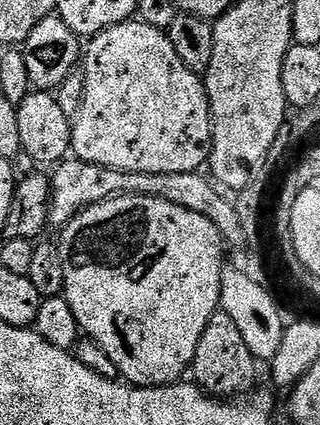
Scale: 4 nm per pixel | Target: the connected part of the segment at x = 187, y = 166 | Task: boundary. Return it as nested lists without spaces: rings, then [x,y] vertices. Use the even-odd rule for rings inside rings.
[[[133,18],[87,41],[82,56],[84,93],[72,120],[71,155],[86,163],[138,174],[186,174],[201,171],[212,155],[212,116],[204,81],[178,58],[167,31]]]

